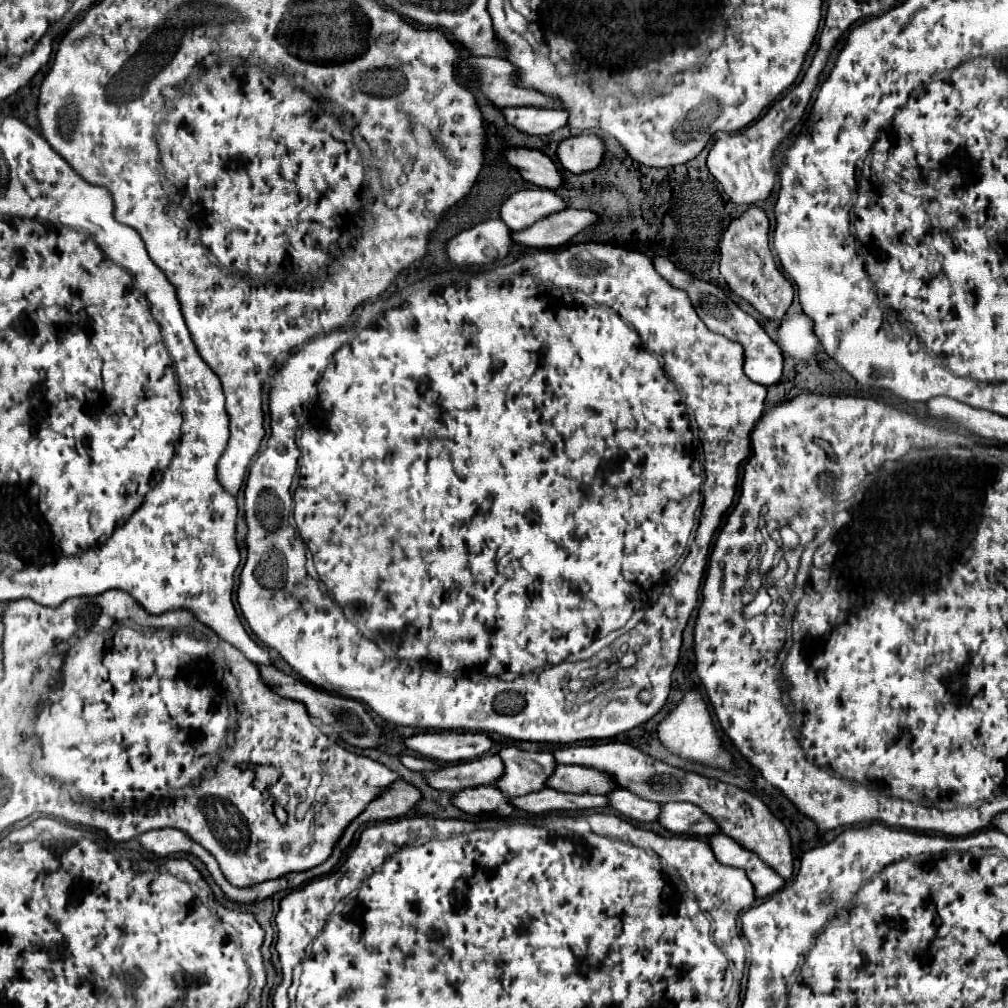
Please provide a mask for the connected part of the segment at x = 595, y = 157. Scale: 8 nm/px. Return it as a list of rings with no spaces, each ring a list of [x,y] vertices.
[[[594,133],[574,135],[558,145],[560,163],[572,173],[586,173],[596,169],[604,157],[604,141]]]

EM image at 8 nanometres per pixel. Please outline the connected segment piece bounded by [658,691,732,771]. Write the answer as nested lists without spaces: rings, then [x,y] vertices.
[[[694,691],[686,693],[682,697],[682,701],[678,703],[678,707],[660,723],[658,737],[672,753],[676,753],[676,755],[680,755],[684,759],[698,761],[698,763],[704,763],[704,765],[714,765],[714,767],[720,767],[720,769],[726,769],[726,771],[732,769],[732,755],[726,753],[720,747],[720,739],[718,739],[716,729],[712,725],[706,703]]]

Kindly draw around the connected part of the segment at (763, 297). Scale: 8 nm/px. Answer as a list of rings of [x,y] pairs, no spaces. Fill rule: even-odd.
[[[750,207],[746,213],[734,219],[720,241],[720,275],[738,297],[746,299],[764,317],[780,319],[792,303],[794,287],[774,261],[768,245],[768,231],[770,223],[760,207]]]

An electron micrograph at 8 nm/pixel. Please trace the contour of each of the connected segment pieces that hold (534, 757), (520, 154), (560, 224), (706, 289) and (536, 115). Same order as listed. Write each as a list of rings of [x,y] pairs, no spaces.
[[[506,747],[498,755],[506,763],[506,779],[496,783],[510,797],[526,795],[546,787],[548,777],[556,769],[552,753],[532,753],[516,747]]]
[[[516,147],[508,149],[504,153],[508,163],[518,167],[522,177],[542,189],[558,189],[564,183],[562,173],[556,169],[556,163],[540,153],[538,149],[526,149],[526,147]]]
[[[564,209],[550,217],[540,219],[532,227],[524,231],[514,231],[514,241],[524,243],[530,247],[560,247],[570,241],[580,231],[598,223],[600,217],[592,211],[578,211],[578,209]]]
[[[656,257],[654,259],[654,267],[656,271],[668,281],[672,283],[674,287],[678,289],[684,289],[688,295],[690,295],[690,301],[698,313],[698,317],[706,323],[706,327],[710,331],[716,331],[724,337],[728,337],[730,341],[738,341],[742,347],[744,347],[744,373],[754,381],[754,383],[760,383],[764,387],[770,387],[774,385],[780,375],[782,375],[782,353],[778,349],[778,345],[768,337],[768,333],[762,329],[762,325],[750,317],[748,313],[744,313],[724,291],[720,291],[716,285],[712,283],[704,283],[696,277],[692,277],[690,273],[678,269],[668,257]]]
[[[508,107],[502,109],[506,121],[528,135],[550,135],[568,125],[568,113],[538,107]]]

